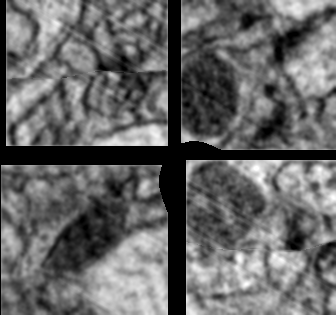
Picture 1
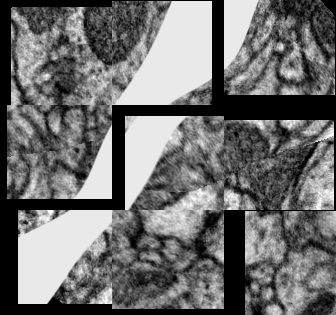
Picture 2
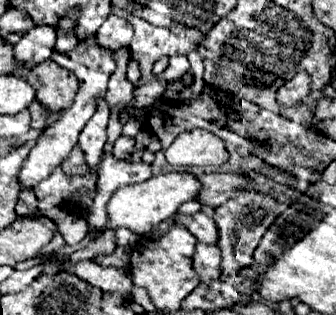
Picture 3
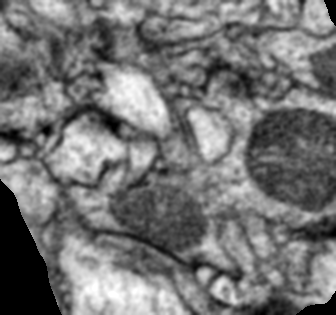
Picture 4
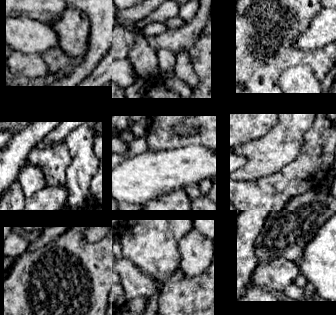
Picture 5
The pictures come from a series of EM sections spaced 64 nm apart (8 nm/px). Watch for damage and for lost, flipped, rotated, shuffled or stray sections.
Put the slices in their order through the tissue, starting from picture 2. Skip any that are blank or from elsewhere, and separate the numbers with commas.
2, 4, 3, 1, 5

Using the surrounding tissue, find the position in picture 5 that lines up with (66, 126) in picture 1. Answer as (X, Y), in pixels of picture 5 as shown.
(73, 166)

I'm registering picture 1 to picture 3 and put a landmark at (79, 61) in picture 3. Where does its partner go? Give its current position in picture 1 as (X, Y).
(36, 6)

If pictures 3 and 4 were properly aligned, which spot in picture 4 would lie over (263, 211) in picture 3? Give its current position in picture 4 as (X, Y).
(144, 225)

